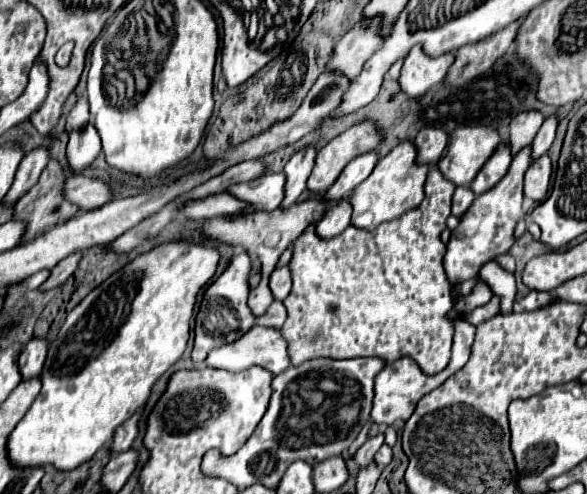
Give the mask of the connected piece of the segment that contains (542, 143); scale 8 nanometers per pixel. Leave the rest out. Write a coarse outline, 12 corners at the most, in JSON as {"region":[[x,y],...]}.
{"region":[[558,115],[546,117],[532,141],[532,157],[544,155],[554,141]]}

